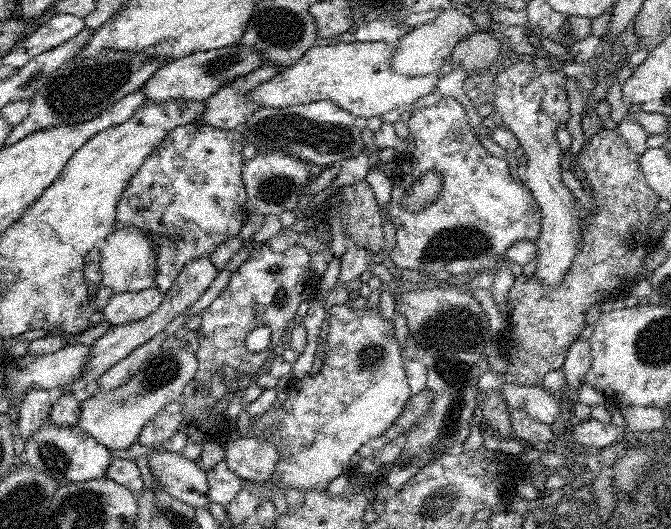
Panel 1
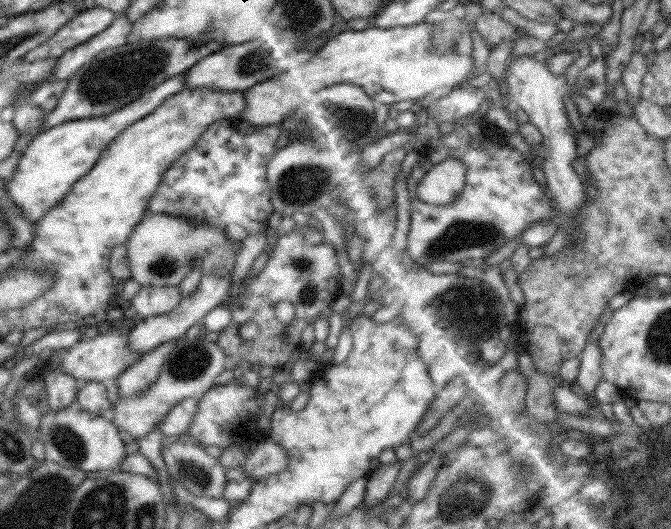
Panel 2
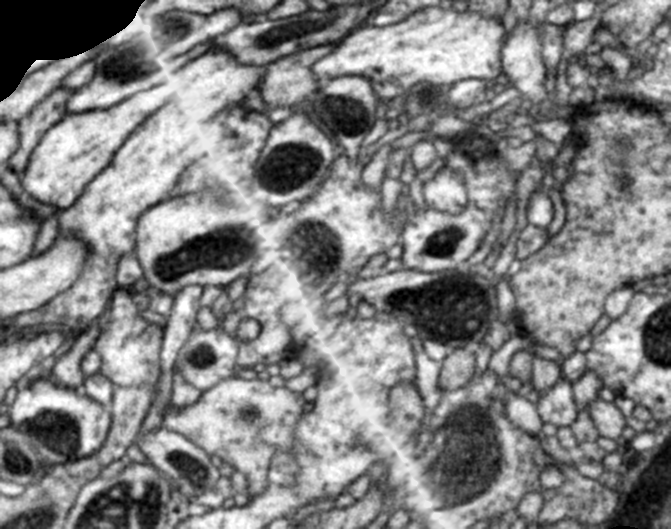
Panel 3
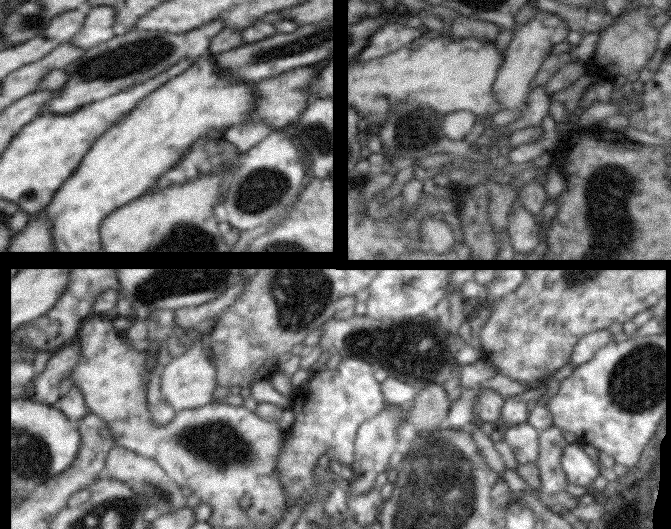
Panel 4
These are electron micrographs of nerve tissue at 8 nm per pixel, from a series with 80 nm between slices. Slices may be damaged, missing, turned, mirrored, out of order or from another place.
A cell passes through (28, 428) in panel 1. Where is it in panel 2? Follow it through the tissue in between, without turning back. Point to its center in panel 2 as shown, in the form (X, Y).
(62, 391)

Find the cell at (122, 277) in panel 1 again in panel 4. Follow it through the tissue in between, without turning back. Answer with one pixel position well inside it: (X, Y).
(168, 241)

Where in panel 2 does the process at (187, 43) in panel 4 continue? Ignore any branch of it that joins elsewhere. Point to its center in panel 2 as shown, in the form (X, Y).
(111, 81)

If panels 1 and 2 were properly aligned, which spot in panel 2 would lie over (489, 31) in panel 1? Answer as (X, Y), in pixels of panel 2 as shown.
(511, 21)

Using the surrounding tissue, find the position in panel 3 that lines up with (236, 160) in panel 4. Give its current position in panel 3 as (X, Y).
(264, 135)

